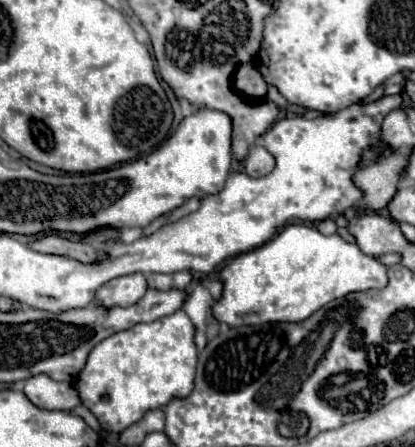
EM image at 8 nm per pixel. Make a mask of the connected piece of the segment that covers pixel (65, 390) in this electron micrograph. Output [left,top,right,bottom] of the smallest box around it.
[23,375,79,411]

